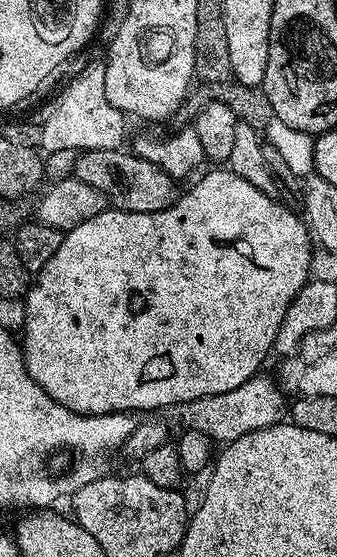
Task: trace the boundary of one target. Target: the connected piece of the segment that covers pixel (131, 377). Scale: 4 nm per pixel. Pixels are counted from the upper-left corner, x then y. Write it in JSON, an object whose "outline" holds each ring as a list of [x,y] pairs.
{"outline":[[[230,170],[223,171],[206,173],[185,196],[183,193],[176,203],[171,204],[169,208],[161,212],[105,210],[105,212],[98,214],[94,218],[86,218],[86,222],[82,222],[78,226],[71,228],[69,232],[64,233],[62,246],[58,246],[58,251],[54,254],[54,258],[50,258],[50,262],[46,262],[46,266],[42,266],[42,270],[35,273],[28,289],[28,294],[23,297],[24,327],[22,329],[22,351],[24,353],[24,365],[30,374],[30,378],[34,378],[34,382],[38,382],[38,386],[42,386],[42,390],[46,390],[46,394],[50,394],[50,398],[54,398],[54,402],[58,402],[83,416],[97,416],[98,414],[110,414],[111,412],[155,412],[162,407],[174,406],[175,403],[190,402],[192,399],[204,396],[226,394],[227,391],[242,386],[244,382],[257,375],[263,369],[260,367],[263,366],[264,359],[268,356],[268,351],[271,353],[275,349],[276,335],[282,326],[282,320],[286,318],[290,302],[299,294],[302,286],[307,284],[310,279],[308,271],[312,268],[312,244],[314,248],[314,240],[310,235],[307,223],[299,215],[296,217],[286,205],[279,204],[279,199],[267,196],[265,192],[258,190],[258,186],[250,186],[250,182],[246,182],[246,178],[238,178],[238,174],[234,174]]]}

